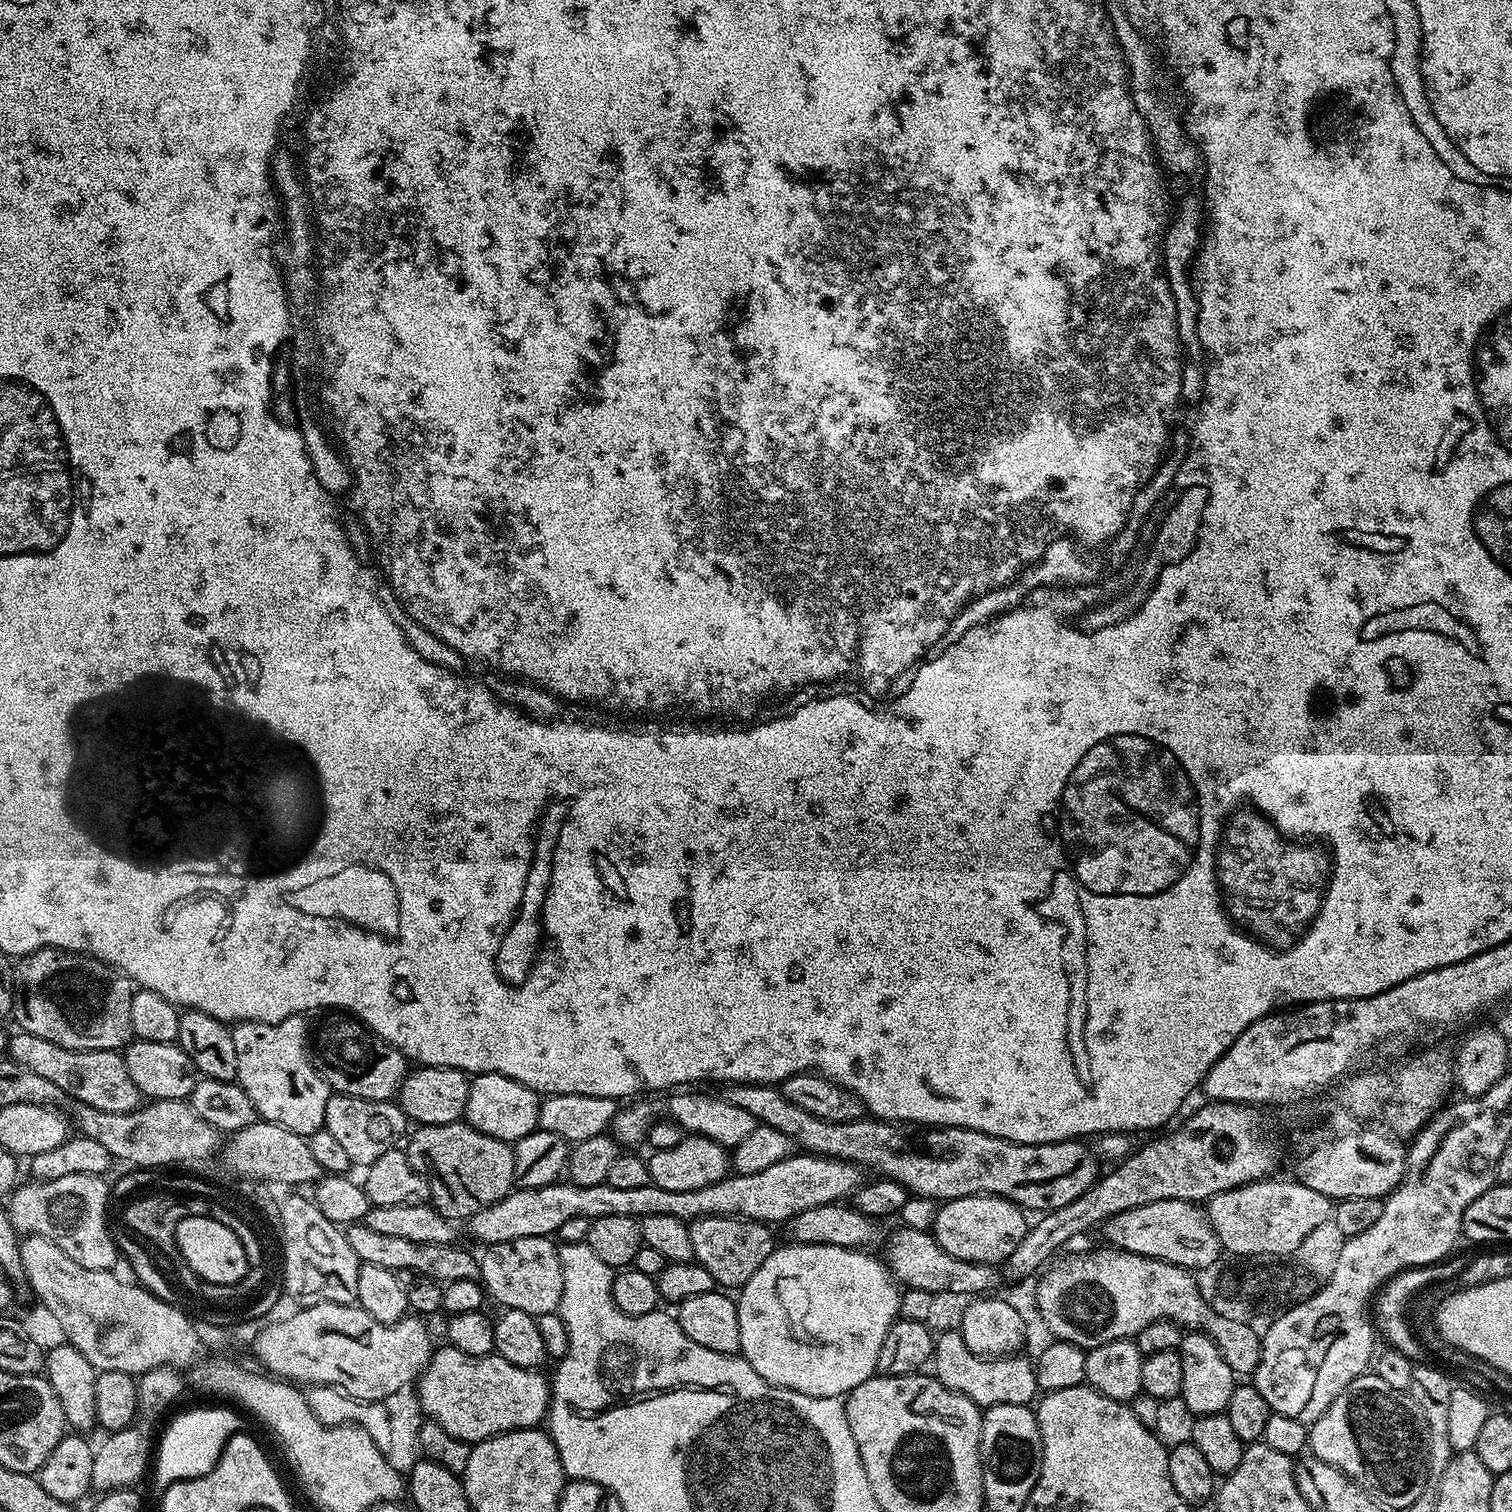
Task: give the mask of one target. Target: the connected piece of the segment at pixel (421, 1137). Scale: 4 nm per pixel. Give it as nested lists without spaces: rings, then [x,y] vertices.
[[[466,1122],[422,1124],[415,1131],[406,1140],[408,1161],[414,1166],[414,1170],[418,1170],[418,1174],[422,1174],[422,1178],[426,1178],[426,1182],[430,1186],[430,1203],[436,1212],[442,1214],[447,1220],[467,1222],[472,1219],[474,1214],[478,1214],[486,1206],[506,1198],[508,1193],[513,1191],[516,1175],[514,1174],[512,1144],[509,1141],[490,1138],[490,1134],[482,1134]]]

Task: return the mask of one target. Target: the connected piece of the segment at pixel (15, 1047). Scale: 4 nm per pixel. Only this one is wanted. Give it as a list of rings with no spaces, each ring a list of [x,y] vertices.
[[[16,1030],[11,1033],[8,1041],[7,1055],[18,1066],[34,1070],[34,1074],[46,1078],[46,1082],[54,1082],[54,1086],[58,1086],[58,1090],[62,1090],[67,1096],[86,1106],[94,1106],[94,1110],[122,1114],[141,1107],[141,1092],[134,1084],[119,1051],[74,1050],[58,1042],[50,1042],[50,1038],[38,1038],[38,1034]]]

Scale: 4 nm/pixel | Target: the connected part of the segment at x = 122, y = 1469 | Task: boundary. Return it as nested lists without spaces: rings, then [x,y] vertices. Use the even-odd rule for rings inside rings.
[[[164,1366],[143,1373],[137,1381],[136,1419],[130,1426],[117,1432],[109,1432],[104,1441],[94,1448],[94,1474],[92,1486],[97,1493],[116,1492],[119,1488],[132,1488],[149,1469],[154,1444],[154,1421],[156,1421],[181,1394],[183,1376],[177,1369]]]

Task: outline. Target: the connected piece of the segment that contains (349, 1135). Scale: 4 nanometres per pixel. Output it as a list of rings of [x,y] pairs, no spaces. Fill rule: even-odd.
[[[332,1094],[326,1102],[324,1128],[330,1130],[330,1135],[345,1148],[353,1166],[367,1166],[374,1162],[374,1158],[386,1154],[386,1150],[397,1147],[405,1139],[410,1121],[399,1103],[392,1100],[367,1100]]]

